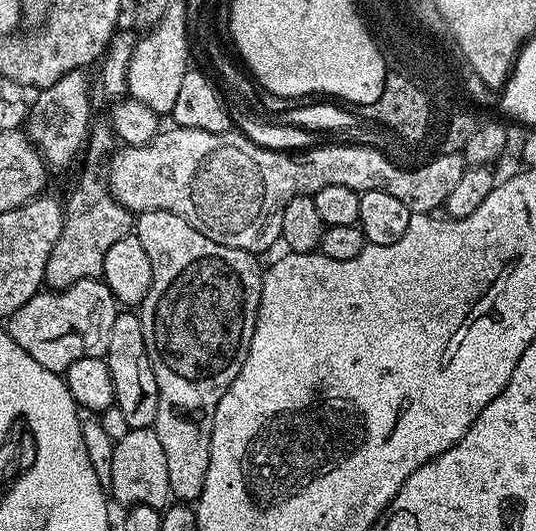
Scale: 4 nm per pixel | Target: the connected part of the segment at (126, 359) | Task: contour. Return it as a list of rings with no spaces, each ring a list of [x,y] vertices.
[[[117,313],[114,329],[110,332],[110,348],[106,361],[108,371],[114,380],[116,406],[122,408],[123,414],[126,415],[128,429],[155,427],[158,416],[158,380],[154,380],[154,368],[146,352],[146,336],[142,336],[139,313]]]

